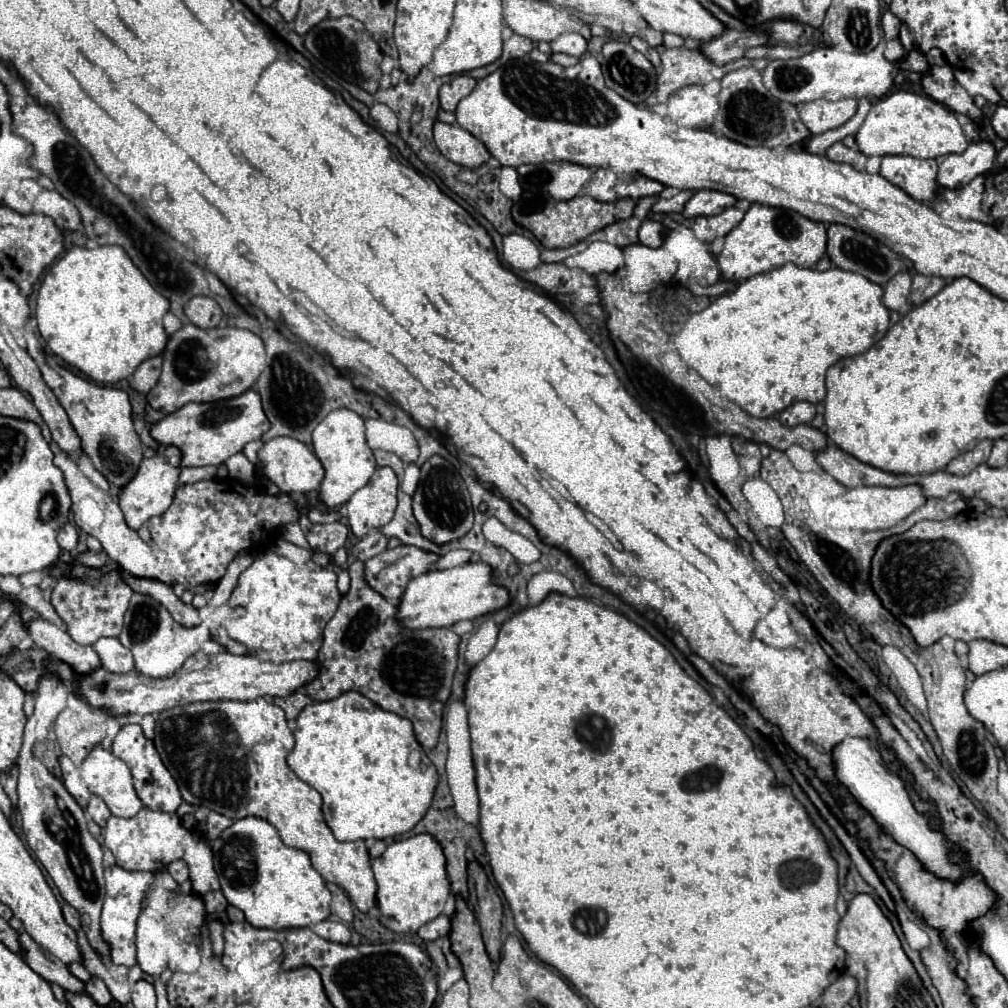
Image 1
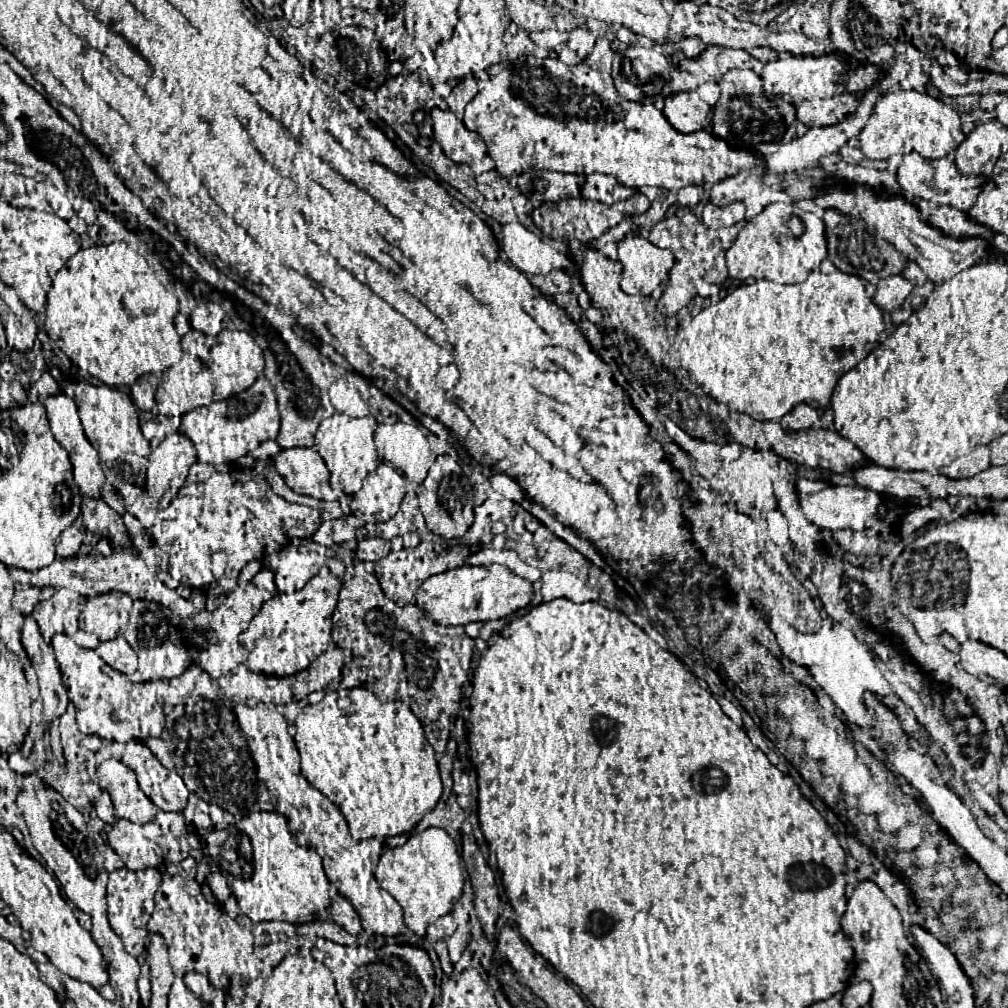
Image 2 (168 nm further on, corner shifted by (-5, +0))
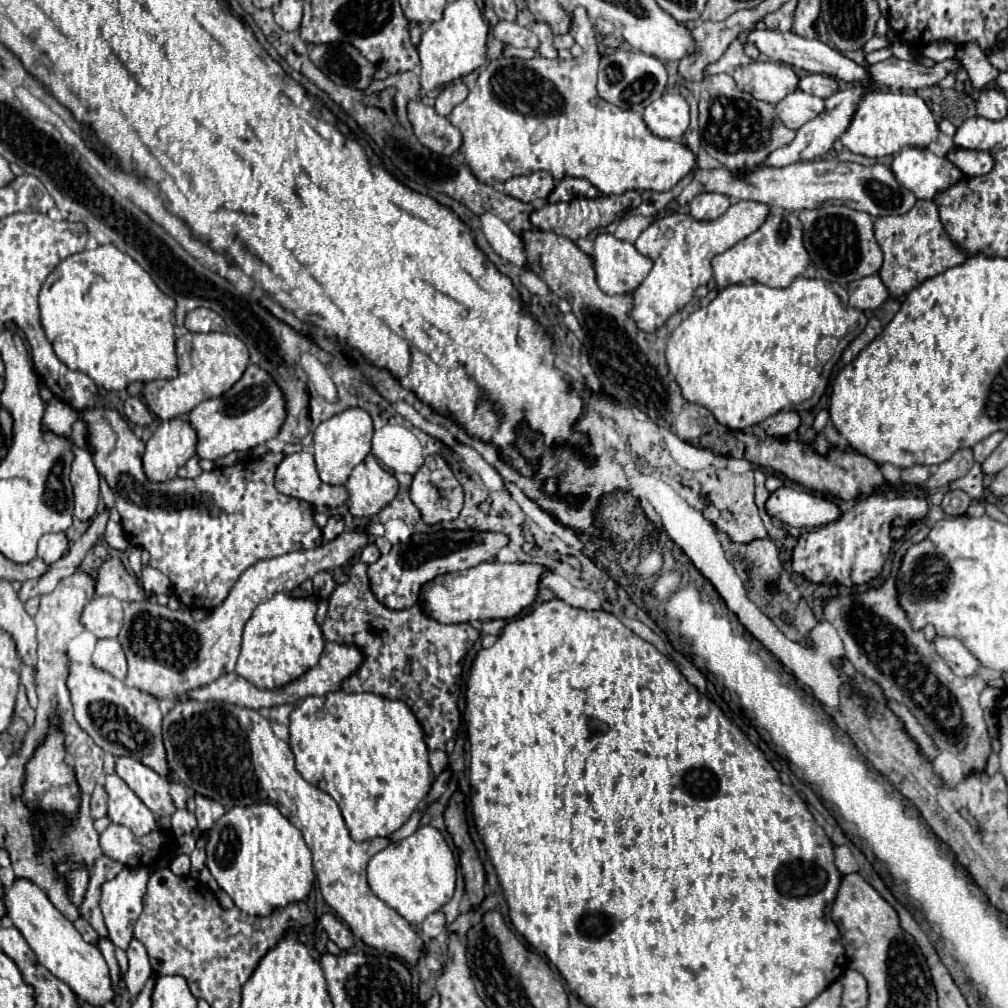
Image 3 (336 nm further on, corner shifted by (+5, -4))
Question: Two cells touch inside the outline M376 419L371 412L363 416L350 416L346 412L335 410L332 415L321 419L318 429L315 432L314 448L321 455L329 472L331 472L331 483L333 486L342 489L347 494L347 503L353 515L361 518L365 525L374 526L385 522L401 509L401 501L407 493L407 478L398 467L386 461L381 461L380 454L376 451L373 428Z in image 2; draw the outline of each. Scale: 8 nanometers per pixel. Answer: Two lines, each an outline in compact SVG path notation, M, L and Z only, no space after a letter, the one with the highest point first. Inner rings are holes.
M335 410L321 419L315 432L314 448L321 455L329 472L331 483L347 495L355 495L363 488L367 475L377 469L381 458L376 451L373 428L376 419L371 412L363 416L350 416Z
M381 461L377 469L367 475L361 491L347 495L349 509L367 526L385 522L399 513L401 501L407 493L407 483L398 467Z

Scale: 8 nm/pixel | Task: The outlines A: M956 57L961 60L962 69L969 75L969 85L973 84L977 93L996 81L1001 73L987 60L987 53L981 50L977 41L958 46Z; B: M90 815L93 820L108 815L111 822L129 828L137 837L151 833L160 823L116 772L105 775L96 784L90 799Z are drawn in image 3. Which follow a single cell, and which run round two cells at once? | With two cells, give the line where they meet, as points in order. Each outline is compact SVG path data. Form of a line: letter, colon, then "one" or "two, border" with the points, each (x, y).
A: one
B: two, border (102, 782), (107, 793), (108, 814)

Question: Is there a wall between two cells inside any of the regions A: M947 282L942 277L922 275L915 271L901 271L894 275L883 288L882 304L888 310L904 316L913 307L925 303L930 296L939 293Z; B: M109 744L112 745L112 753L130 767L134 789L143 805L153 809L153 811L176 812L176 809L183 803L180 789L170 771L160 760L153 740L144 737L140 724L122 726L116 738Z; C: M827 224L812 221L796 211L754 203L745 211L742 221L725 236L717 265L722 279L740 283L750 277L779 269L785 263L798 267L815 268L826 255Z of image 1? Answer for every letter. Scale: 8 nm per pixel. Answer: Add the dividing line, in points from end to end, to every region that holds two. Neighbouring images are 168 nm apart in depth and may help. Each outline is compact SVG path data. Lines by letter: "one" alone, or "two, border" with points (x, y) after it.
A: two, border (912, 271), (908, 299), (913, 306)
B: one
C: one

